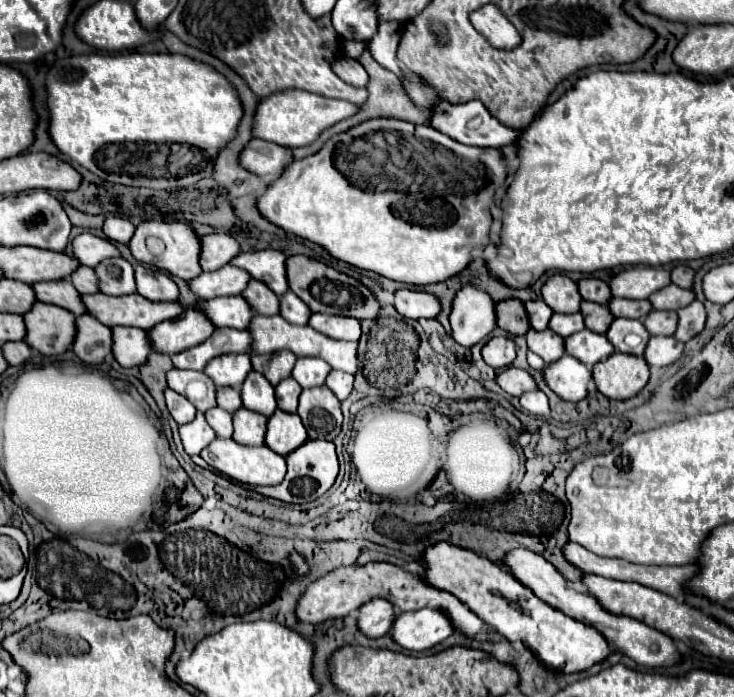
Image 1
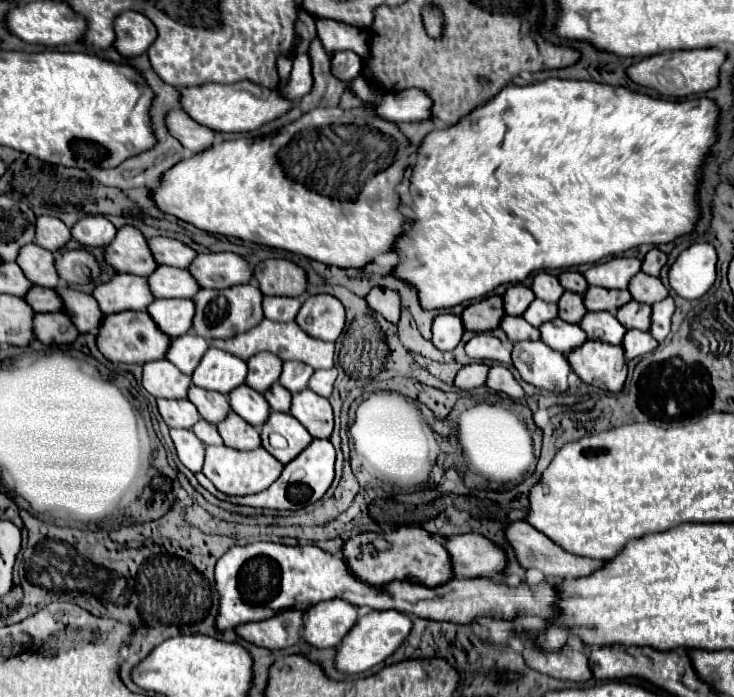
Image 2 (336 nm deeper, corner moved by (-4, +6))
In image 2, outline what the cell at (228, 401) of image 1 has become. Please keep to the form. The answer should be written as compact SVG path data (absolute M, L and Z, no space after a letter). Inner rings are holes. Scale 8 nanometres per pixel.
M198 386L190 388L188 400L198 408L200 416L210 424L218 424L230 412L230 404L228 404L228 398L224 394L202 390Z

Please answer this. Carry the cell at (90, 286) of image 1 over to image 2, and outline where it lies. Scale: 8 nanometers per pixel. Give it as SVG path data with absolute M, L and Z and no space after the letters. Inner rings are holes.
M36 244L22 246L18 252L16 264L22 268L24 276L36 286L54 288L60 284L54 268L54 254Z

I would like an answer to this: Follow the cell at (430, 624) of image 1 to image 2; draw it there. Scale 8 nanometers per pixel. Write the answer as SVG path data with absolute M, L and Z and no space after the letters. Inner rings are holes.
M394 610L362 612L354 628L350 628L350 632L342 638L342 644L338 644L336 648L336 660L334 660L336 670L342 674L360 674L384 662L390 654L396 652L402 640L410 634L410 628L412 628L412 620L406 614L400 614Z

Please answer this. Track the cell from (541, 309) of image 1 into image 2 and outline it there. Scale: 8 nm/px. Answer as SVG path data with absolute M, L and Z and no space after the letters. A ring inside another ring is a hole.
M510 286L502 298L504 298L504 312L506 314L522 316L536 296L526 286Z

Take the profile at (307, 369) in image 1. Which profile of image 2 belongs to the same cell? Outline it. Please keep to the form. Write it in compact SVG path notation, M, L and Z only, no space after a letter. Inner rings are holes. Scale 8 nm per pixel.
M284 362L282 374L280 374L278 382L286 390L290 390L292 394L296 394L296 392L300 392L300 390L306 388L308 378L312 376L312 372L314 370L310 366L306 366L306 364L302 364L302 362Z

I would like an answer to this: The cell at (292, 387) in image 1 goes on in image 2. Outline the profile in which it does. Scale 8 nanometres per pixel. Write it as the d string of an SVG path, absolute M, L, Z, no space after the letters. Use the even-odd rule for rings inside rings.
M274 382L274 384L264 392L264 398L266 398L270 410L274 410L274 412L288 412L288 410L290 410L292 394L286 392L286 388L282 388L278 382Z

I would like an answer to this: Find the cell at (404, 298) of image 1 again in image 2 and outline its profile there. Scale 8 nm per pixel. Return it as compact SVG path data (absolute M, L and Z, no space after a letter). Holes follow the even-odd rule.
M372 288L366 294L364 300L366 300L368 308L378 312L386 320L390 320L392 324L398 322L398 318L400 318L400 296L396 292L382 290L382 288Z

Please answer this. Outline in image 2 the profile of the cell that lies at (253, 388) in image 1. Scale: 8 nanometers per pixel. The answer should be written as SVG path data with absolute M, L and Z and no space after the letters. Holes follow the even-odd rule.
M240 384L238 388L234 388L228 394L228 400L230 400L230 408L240 418L244 418L248 424L252 424L256 428L260 428L270 414L270 408L266 406L264 396L246 384Z

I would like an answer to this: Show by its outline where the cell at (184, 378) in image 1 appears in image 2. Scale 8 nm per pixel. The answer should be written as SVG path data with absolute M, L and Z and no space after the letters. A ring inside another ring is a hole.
M164 358L156 360L156 362L146 362L142 366L142 386L154 398L186 398L190 384L192 384L192 378L184 376L174 364L170 364Z

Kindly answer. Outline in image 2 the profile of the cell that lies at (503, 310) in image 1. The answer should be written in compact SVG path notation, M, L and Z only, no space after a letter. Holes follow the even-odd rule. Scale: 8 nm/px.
M488 296L476 304L470 304L462 312L462 324L466 330L472 332L490 332L500 324L500 318L504 316L504 306L500 296Z

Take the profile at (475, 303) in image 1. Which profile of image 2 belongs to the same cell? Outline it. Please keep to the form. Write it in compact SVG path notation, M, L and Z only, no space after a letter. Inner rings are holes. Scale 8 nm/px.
M440 314L432 324L432 344L438 350L454 350L464 334L464 326L460 316Z

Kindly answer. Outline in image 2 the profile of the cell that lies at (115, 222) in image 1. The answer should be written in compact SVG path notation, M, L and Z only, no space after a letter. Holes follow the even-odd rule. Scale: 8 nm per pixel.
M84 216L70 228L70 234L82 248L106 248L114 240L116 228L104 216Z

